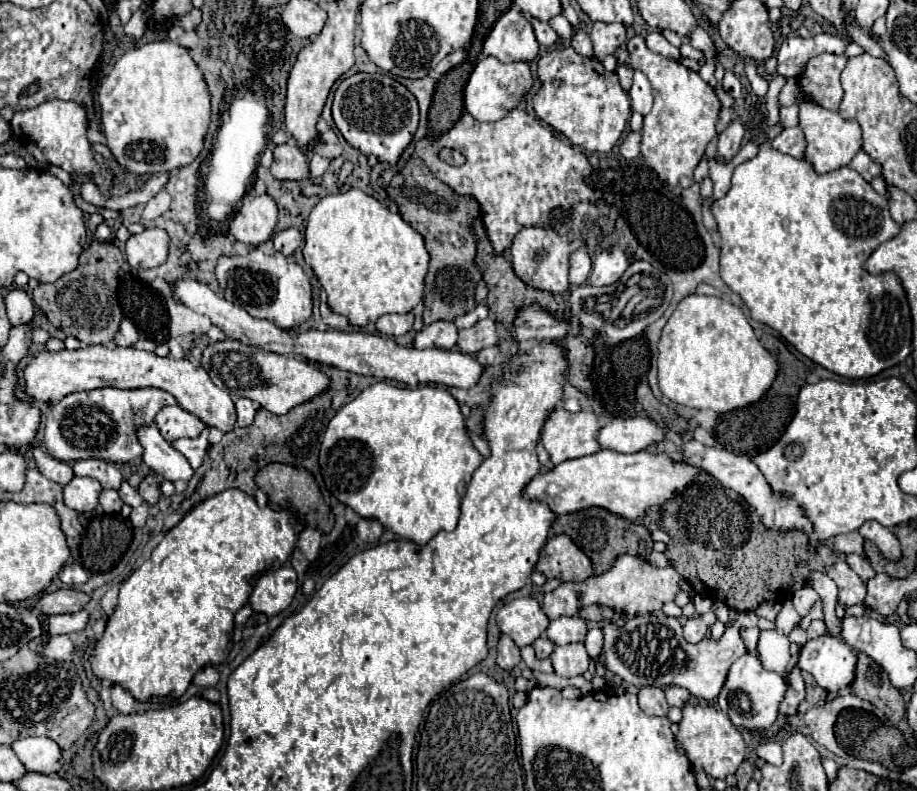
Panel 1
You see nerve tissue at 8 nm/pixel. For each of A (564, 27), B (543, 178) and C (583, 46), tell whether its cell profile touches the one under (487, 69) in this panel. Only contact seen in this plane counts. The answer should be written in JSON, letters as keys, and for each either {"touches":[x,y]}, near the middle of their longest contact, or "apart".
{"A":"apart","B":{"touches":[490,121]},"C":"apart"}

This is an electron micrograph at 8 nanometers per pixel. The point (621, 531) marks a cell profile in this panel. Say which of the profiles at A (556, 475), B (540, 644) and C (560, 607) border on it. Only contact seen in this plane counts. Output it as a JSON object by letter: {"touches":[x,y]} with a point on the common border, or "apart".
{"A":{"touches":[604,509]},"B":"apart","C":{"touches":[616,560]}}

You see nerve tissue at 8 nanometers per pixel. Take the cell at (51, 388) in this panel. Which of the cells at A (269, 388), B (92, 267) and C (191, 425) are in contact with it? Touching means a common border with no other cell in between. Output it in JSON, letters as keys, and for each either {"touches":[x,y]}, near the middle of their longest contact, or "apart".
{"A":{"touches":[217,385]},"B":{"touches":[97,344]},"C":{"touches":[193,415]}}

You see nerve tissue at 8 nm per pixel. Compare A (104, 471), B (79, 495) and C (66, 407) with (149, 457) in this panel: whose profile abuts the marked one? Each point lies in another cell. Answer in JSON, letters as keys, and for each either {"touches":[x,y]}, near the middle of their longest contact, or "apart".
{"A":"apart","B":"apart","C":{"touches":[137,437]}}

